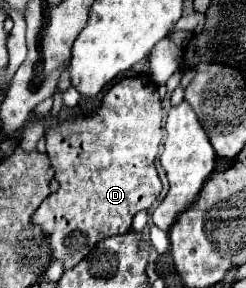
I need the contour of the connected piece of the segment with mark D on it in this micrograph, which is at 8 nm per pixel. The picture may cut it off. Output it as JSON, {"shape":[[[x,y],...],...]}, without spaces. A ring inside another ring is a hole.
{"shape":[[[126,77],[114,83],[104,95],[102,107],[96,111],[96,115],[88,119],[68,117],[68,121],[48,127],[46,153],[50,157],[50,167],[54,169],[54,179],[60,183],[60,189],[48,195],[44,203],[34,211],[32,223],[42,227],[44,241],[50,245],[50,261],[60,261],[64,271],[74,269],[100,239],[130,231],[132,217],[138,211],[152,207],[162,191],[162,183],[154,167],[160,139],[160,95],[156,85],[146,77]]]}

